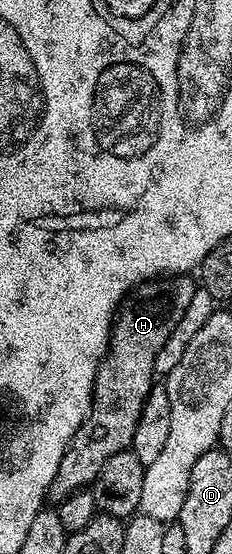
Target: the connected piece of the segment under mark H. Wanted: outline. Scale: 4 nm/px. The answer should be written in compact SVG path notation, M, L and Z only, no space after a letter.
M190 275L155 277L153 281L137 285L122 300L114 314L114 326L110 328L110 347L98 364L90 410L76 435L72 435L64 459L60 459L60 467L56 467L56 479L50 484L51 502L63 501L76 490L93 486L100 467L104 467L112 455L133 446L140 411L156 384L156 355L160 347L168 343L176 323L184 319L184 311L188 311L188 302L196 288L192 278Z

